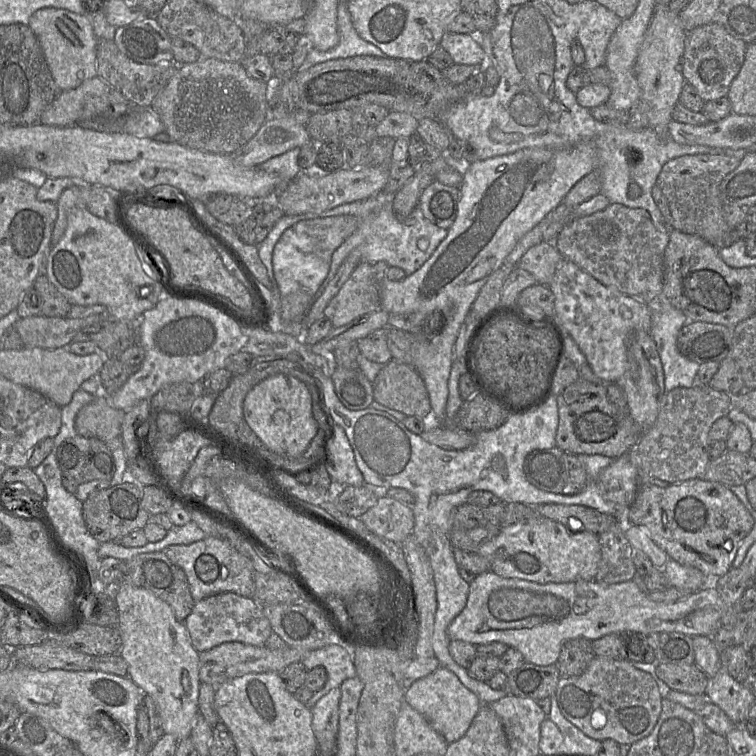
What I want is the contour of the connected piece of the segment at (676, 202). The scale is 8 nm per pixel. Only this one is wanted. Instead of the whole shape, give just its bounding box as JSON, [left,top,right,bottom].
[656,154,741,249]

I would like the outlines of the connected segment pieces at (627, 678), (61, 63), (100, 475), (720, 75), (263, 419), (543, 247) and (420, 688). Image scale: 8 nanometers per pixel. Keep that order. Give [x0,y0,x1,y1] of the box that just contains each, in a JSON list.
[[555,657,663,745],[29,8,98,91],[56,435,116,485],[682,23,747,102],[243,374,318,457],[518,241,563,286],[404,667,482,744]]

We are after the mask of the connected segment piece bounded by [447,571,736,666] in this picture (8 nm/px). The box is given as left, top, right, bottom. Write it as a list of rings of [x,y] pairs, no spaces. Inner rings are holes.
[[[492,571],[476,575],[469,584],[466,606],[450,623],[447,634],[450,640],[462,640],[474,645],[502,642],[509,648],[518,650],[525,663],[539,666],[556,664],[562,645],[577,637],[594,641],[611,633],[625,631],[647,634],[651,632],[679,632],[688,636],[711,637],[720,627],[721,621],[736,607],[727,605],[713,584],[673,603],[655,602],[649,599],[633,581],[605,584],[596,581],[578,580],[563,583],[539,584],[518,578],[505,578]]]

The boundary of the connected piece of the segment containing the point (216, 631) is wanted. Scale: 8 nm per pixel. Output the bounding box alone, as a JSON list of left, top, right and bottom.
[183,592,272,653]

